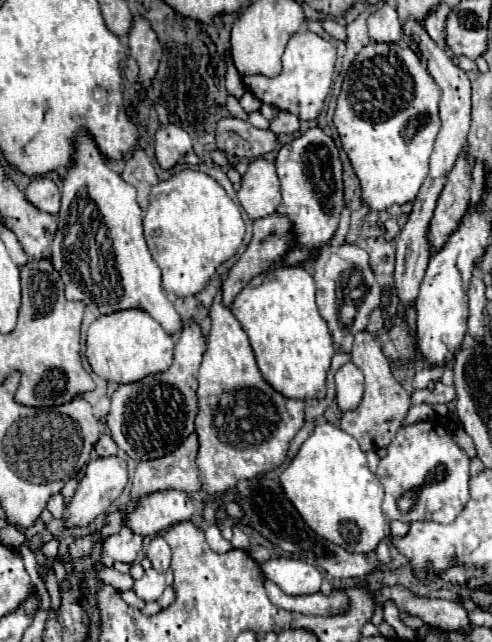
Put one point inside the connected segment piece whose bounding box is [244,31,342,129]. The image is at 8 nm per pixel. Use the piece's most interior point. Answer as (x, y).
(305, 87)

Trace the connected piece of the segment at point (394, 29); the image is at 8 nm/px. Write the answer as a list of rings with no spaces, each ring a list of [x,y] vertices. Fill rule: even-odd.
[[[384,5],[368,19],[370,39],[376,43],[398,43],[402,39],[402,27],[394,7]]]

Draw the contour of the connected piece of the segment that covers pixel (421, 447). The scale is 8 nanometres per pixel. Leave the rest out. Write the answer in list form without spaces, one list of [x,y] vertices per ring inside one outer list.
[[[416,421],[416,423],[408,423],[402,425],[396,433],[396,437],[392,439],[392,443],[388,445],[388,453],[384,459],[380,459],[378,465],[378,479],[386,489],[384,495],[384,503],[382,503],[382,511],[388,519],[400,519],[406,523],[412,521],[436,521],[436,523],[452,523],[462,509],[466,507],[470,493],[468,493],[468,465],[470,459],[468,455],[454,443],[452,435],[438,423],[432,421]]]

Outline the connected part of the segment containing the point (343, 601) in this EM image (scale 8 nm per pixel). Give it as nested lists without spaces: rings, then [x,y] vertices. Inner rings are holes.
[[[266,581],[266,593],[276,607],[292,613],[302,613],[302,615],[320,615],[320,617],[342,615],[350,607],[350,597],[344,591],[332,591],[330,595],[316,593],[316,595],[290,597],[284,595],[280,587],[276,587],[276,583]]]

